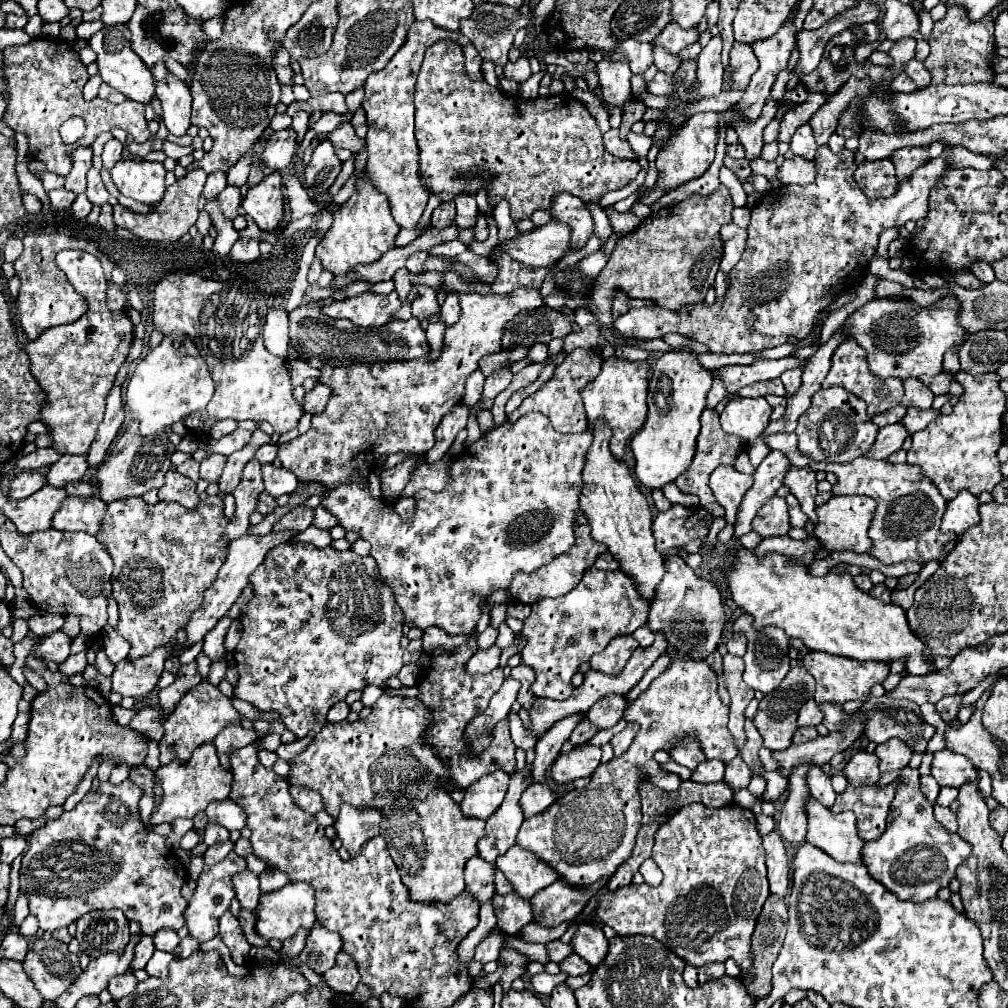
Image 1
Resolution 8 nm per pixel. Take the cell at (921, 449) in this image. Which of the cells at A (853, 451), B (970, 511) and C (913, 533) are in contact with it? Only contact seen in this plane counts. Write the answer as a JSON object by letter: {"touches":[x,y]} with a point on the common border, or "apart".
{"A":"apart","B":{"touches":[962,490]},"C":{"touches":[928,479]}}

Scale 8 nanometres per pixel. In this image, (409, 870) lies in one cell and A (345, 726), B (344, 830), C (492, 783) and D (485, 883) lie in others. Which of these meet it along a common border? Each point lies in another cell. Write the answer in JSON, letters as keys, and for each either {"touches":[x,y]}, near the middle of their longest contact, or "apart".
{"A":{"touches":[415,797]},"B":{"touches":[379,823]},"C":{"touches":[469,816]},"D":{"touches":[463,870]}}

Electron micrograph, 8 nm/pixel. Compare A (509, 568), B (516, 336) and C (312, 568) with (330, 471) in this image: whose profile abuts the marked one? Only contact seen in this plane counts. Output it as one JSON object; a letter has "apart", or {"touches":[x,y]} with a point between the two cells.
{"A":{"touches":[348,484]},"B":{"touches":[512,318]},"C":"apart"}

